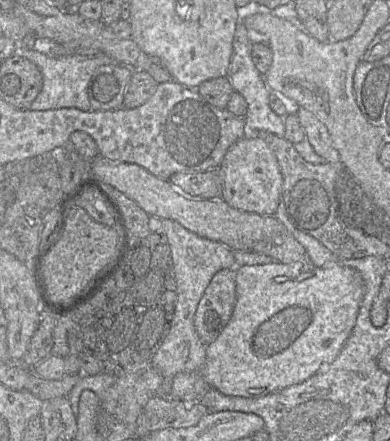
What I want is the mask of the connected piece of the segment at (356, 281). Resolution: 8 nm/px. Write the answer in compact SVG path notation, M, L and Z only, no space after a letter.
M273 262L236 266L236 303L232 316L217 339L206 346L206 359L198 372L180 372L170 384L171 397L193 404L210 388L228 396L258 398L299 384L332 363L356 323L364 295L364 281L354 269L340 262L316 267L312 263Z

